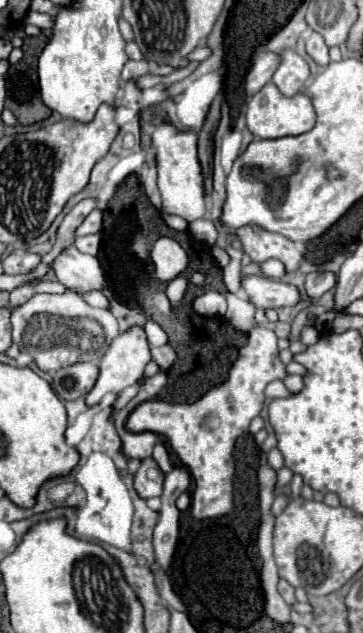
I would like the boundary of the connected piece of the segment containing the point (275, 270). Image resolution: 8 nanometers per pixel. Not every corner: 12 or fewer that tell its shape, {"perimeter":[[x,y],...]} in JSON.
{"perimeter":[[265,260],[259,268],[269,278],[283,278],[279,260]]}

